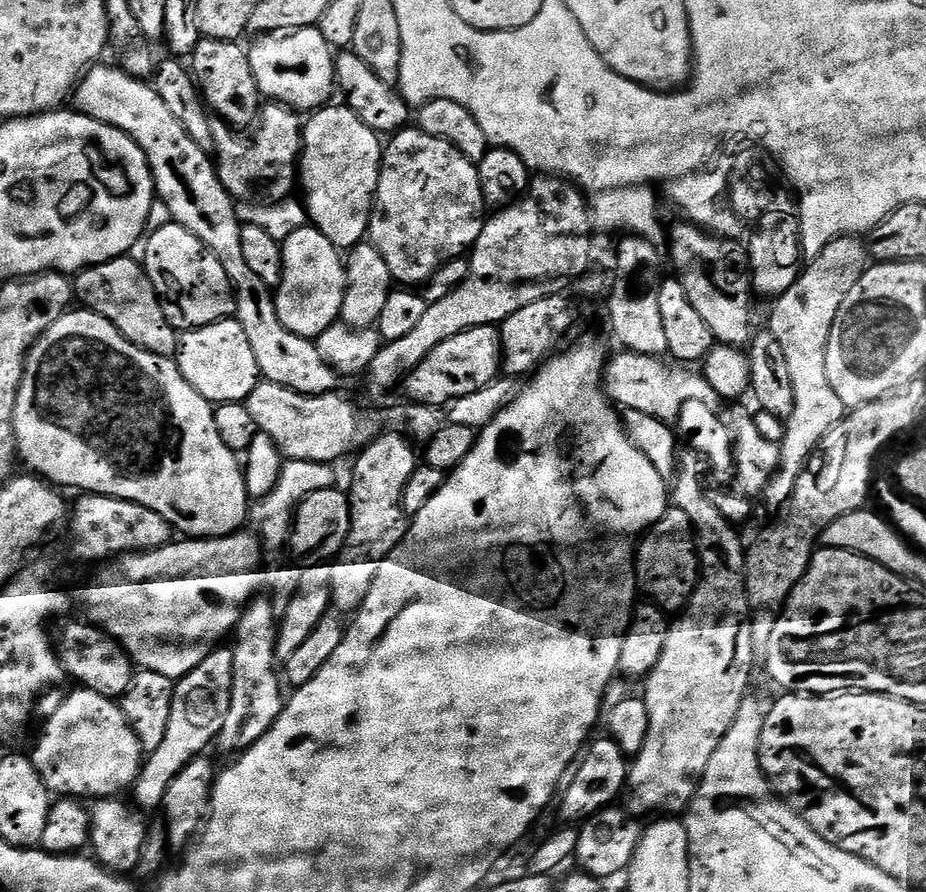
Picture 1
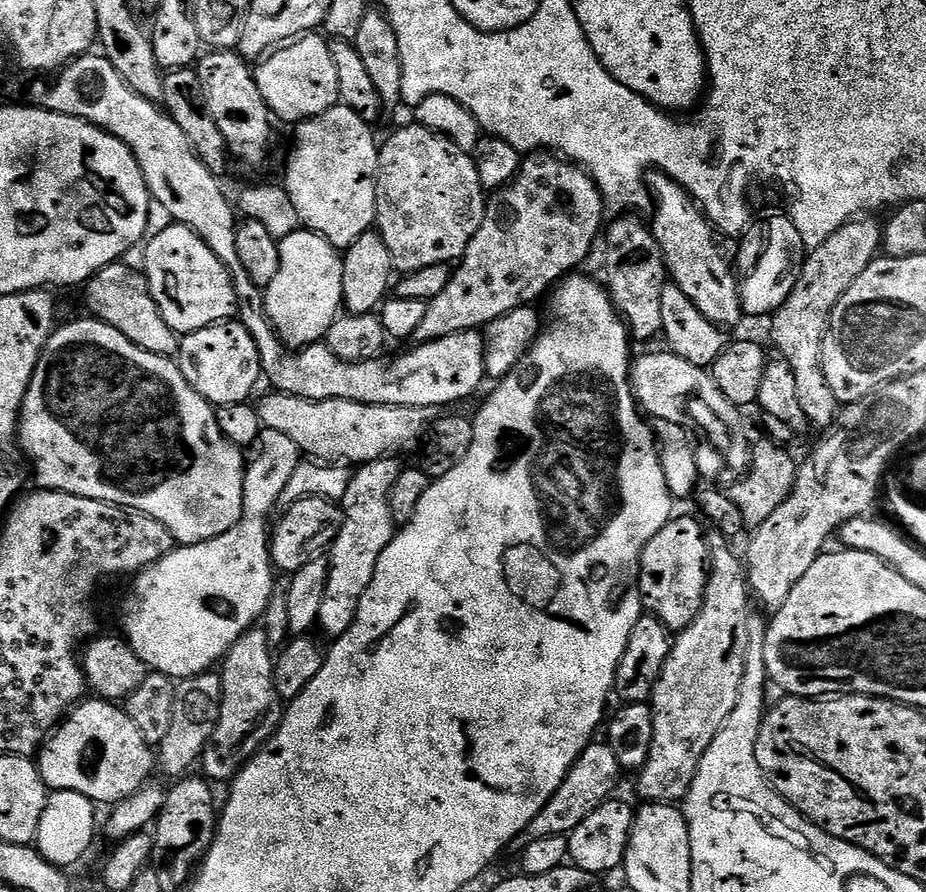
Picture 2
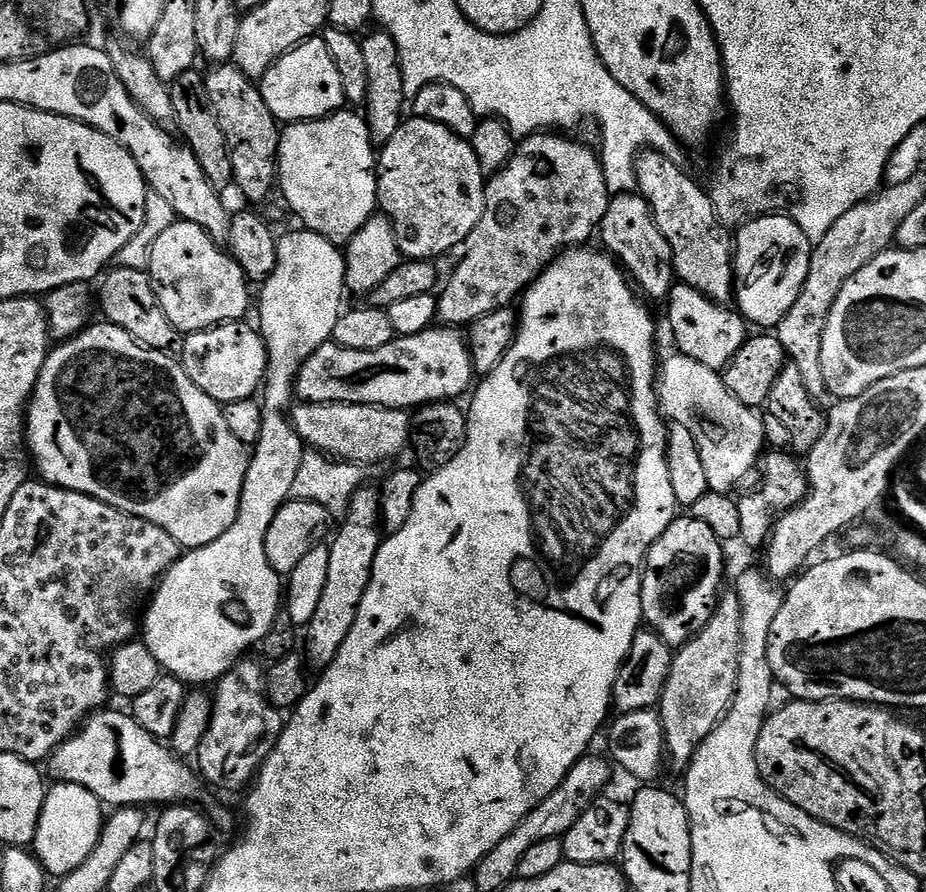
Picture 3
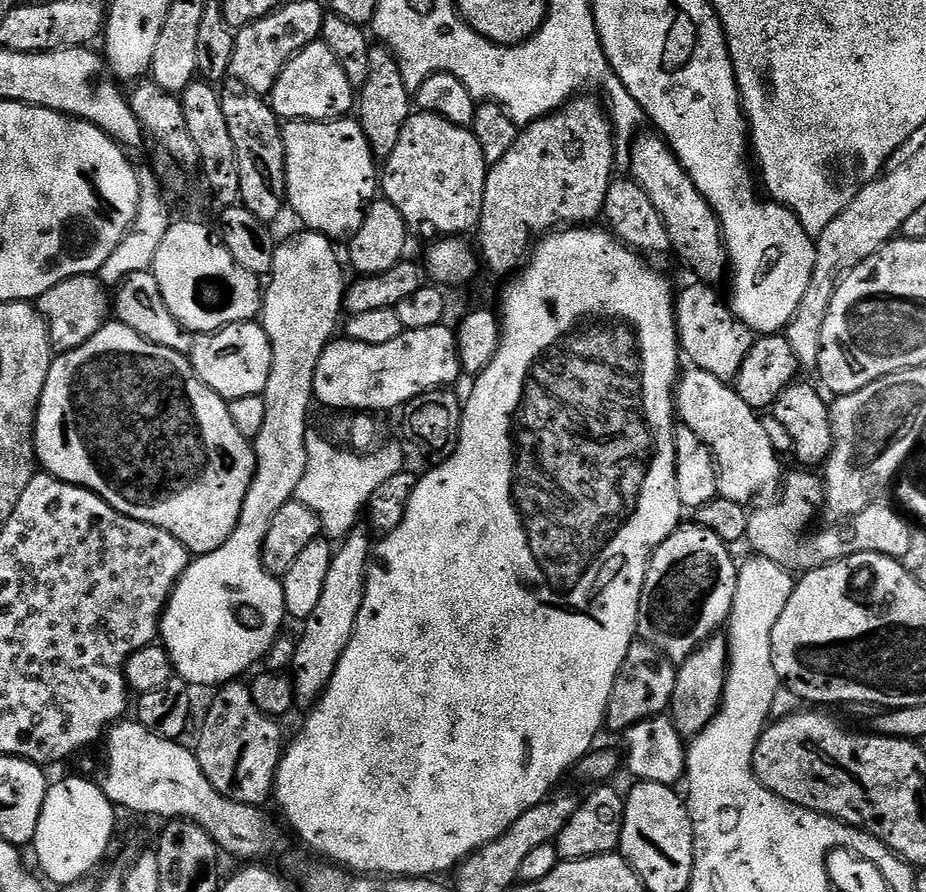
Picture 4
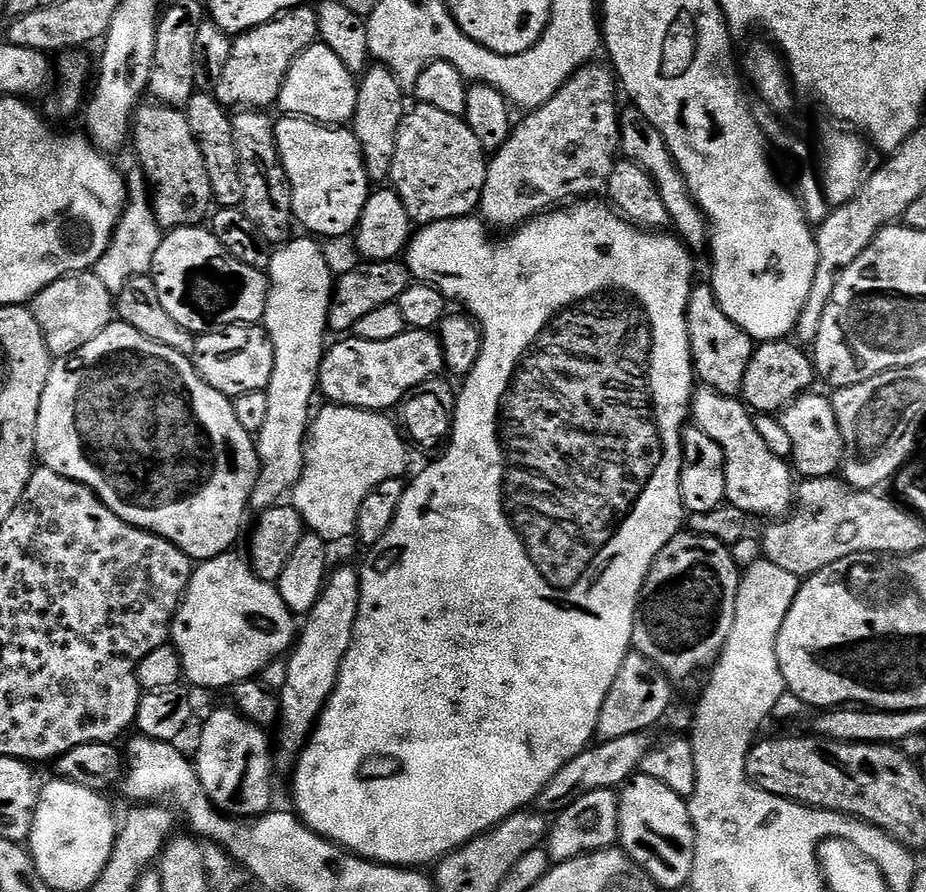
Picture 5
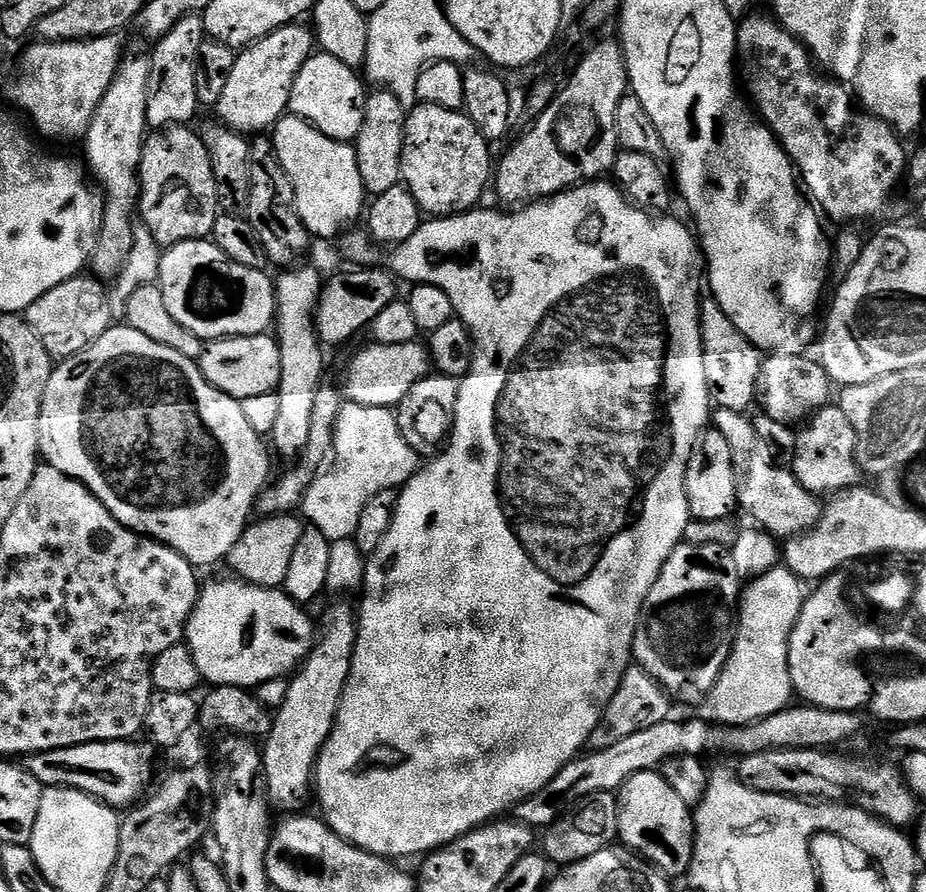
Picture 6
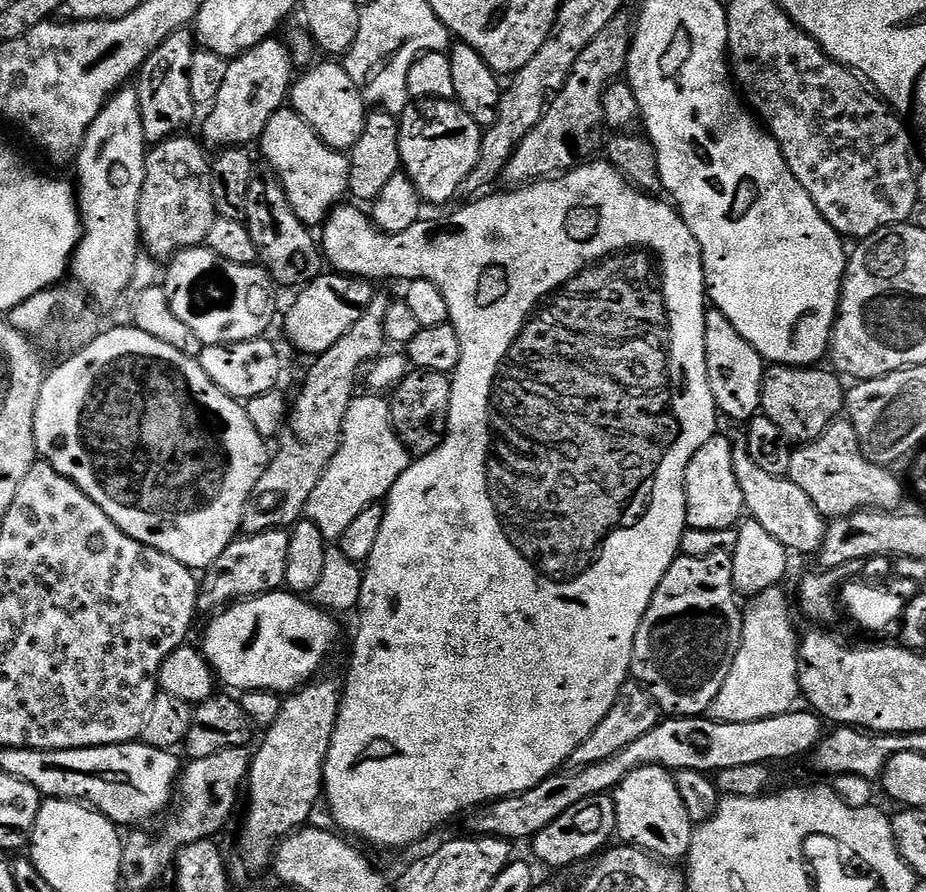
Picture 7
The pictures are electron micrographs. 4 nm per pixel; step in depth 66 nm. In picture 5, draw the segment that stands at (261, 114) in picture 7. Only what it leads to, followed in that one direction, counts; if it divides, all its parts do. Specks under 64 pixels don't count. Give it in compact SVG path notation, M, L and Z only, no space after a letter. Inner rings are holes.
M305 6L289 12L282 12L270 22L254 30L235 37L230 50L230 62L226 62L226 71L222 73L222 82L214 90L221 104L233 106L240 104L244 110L268 110L279 101L280 91L286 74L298 58L311 44L318 40L318 18L316 8Z

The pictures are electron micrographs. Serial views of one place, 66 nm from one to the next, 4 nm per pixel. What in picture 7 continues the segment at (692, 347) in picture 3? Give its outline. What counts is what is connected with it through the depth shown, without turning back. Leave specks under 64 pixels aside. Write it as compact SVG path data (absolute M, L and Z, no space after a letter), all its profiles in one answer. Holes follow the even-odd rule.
M706 311L706 374L710 382L710 394L714 394L717 413L721 417L747 422L760 412L762 382L766 371L763 356L734 330L734 322L726 314Z

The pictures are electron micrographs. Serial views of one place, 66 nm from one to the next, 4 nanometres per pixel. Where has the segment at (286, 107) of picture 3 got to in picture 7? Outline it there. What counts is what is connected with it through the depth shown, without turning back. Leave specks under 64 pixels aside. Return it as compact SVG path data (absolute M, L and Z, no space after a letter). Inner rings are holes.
M328 62L309 67L304 77L297 79L290 89L290 107L318 133L329 148L351 150L362 138L369 109L364 103L360 87L350 78L343 63Z

